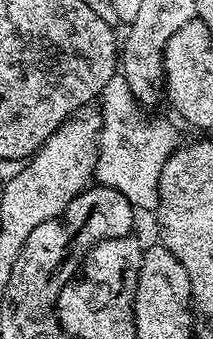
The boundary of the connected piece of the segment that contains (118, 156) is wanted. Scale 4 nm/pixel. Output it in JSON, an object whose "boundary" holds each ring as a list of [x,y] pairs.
{"boundary":[[[122,76],[109,80],[103,89],[97,113],[101,120],[99,155],[94,172],[98,185],[121,192],[121,196],[125,196],[136,211],[158,211],[161,170],[172,150],[178,150],[181,145],[178,132],[159,118],[139,118],[141,107],[135,101],[133,92],[129,92],[129,84]]]}

